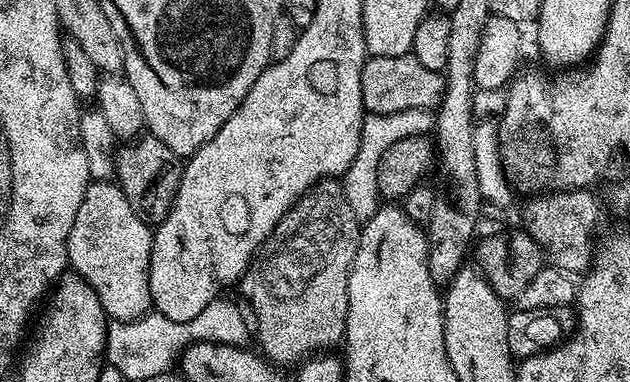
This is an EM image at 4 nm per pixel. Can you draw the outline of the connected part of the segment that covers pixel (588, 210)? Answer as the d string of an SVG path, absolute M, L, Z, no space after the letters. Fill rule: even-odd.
M571 189L568 191L554 191L542 193L528 198L525 210L521 213L520 224L526 233L529 233L538 241L544 249L548 260L558 269L564 269L566 273L581 275L592 266L595 256L595 240L593 236L597 233L597 224L601 221L601 205L597 197L589 189Z

